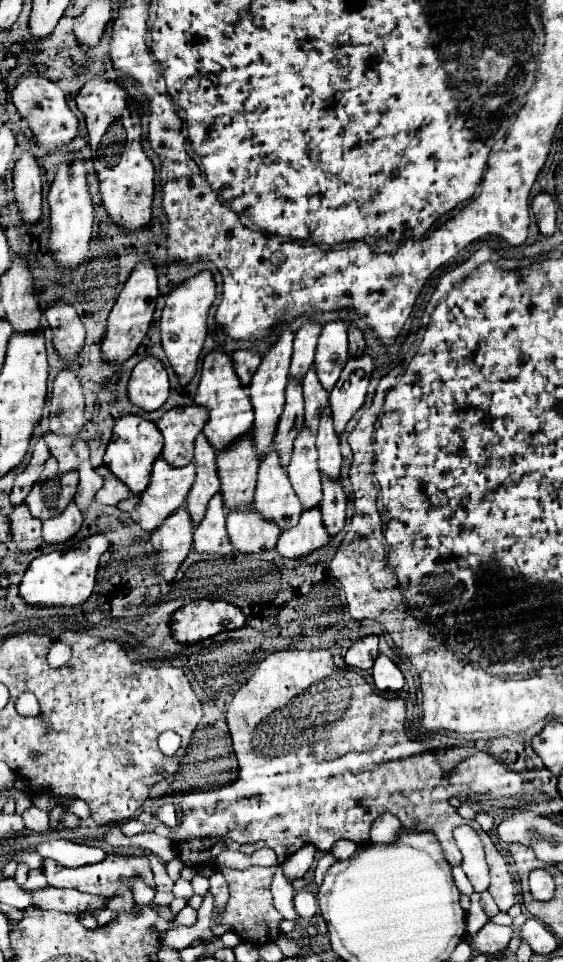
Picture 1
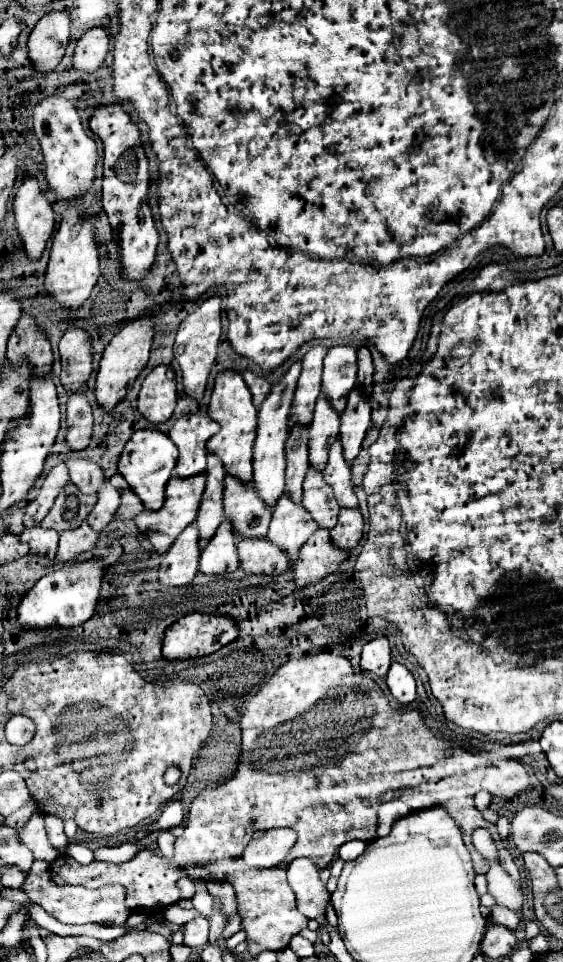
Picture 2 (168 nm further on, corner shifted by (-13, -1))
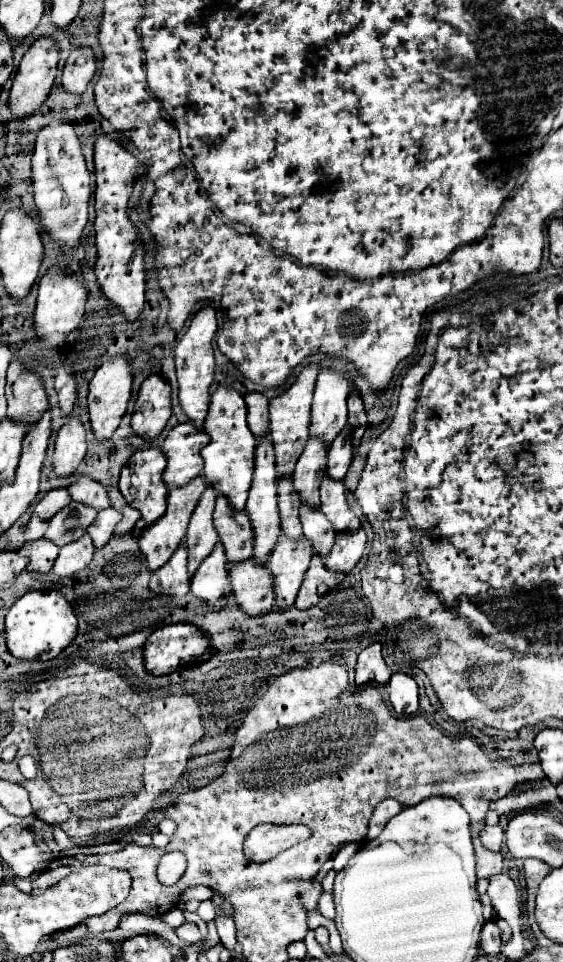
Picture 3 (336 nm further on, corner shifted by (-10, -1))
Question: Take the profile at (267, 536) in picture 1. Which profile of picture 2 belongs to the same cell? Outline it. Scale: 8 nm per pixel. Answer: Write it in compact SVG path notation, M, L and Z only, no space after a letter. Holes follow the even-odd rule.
M240 539L238 541L240 565L246 573L254 575L280 575L290 567L288 553L276 547L270 539Z

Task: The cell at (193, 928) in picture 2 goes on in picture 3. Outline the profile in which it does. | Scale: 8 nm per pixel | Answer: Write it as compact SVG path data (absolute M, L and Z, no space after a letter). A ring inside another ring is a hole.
M185 923L185 925L181 925L179 929L177 929L177 935L183 939L183 941L187 941L187 943L199 943L203 937L201 937L201 933L199 933L199 927L195 925L195 923Z

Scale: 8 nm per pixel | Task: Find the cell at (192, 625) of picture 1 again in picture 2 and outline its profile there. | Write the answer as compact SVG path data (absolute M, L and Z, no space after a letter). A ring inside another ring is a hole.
M188 613L182 619L178 619L164 637L162 653L168 659L188 659L188 657L204 657L220 647L228 645L238 637L240 629L236 621L230 615L216 615L216 613Z

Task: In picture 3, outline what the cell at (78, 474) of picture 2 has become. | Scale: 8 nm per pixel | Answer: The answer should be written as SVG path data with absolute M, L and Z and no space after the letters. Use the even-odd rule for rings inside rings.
M81 475L73 485L69 485L67 491L69 491L73 501L89 505L89 507L93 507L97 511L109 507L109 495L107 495L105 487L101 483L97 483L97 481L93 481L91 477Z

